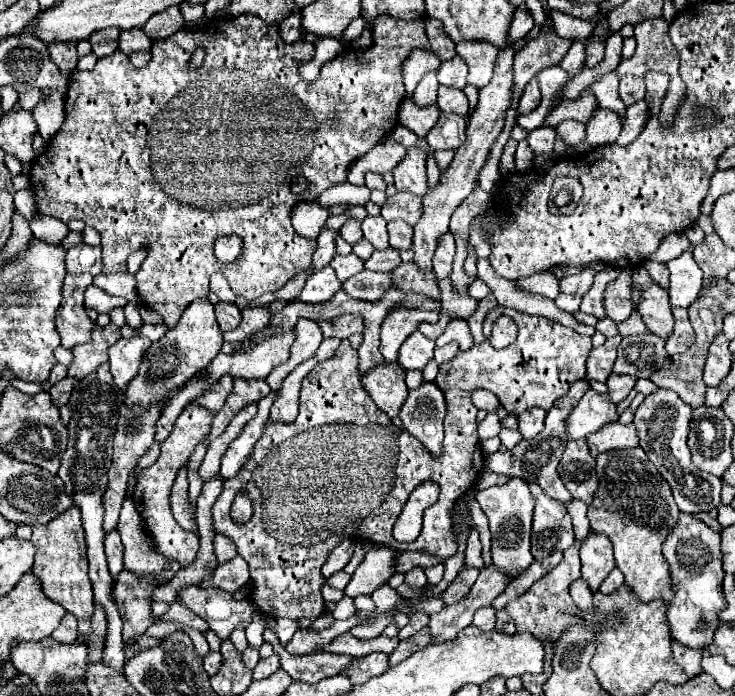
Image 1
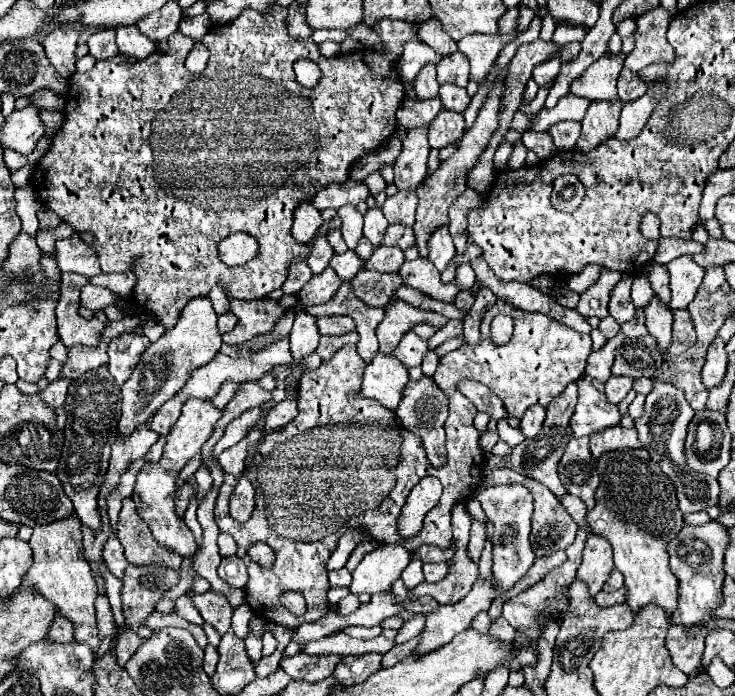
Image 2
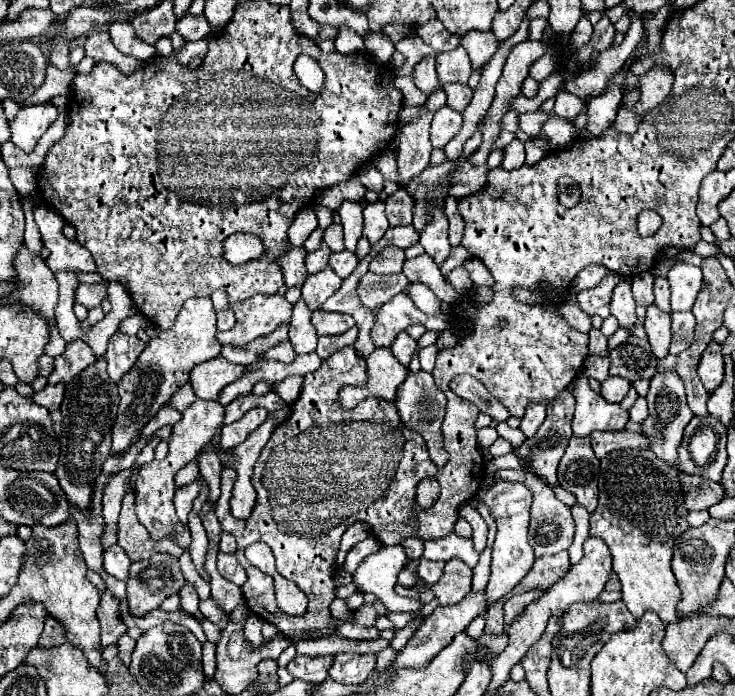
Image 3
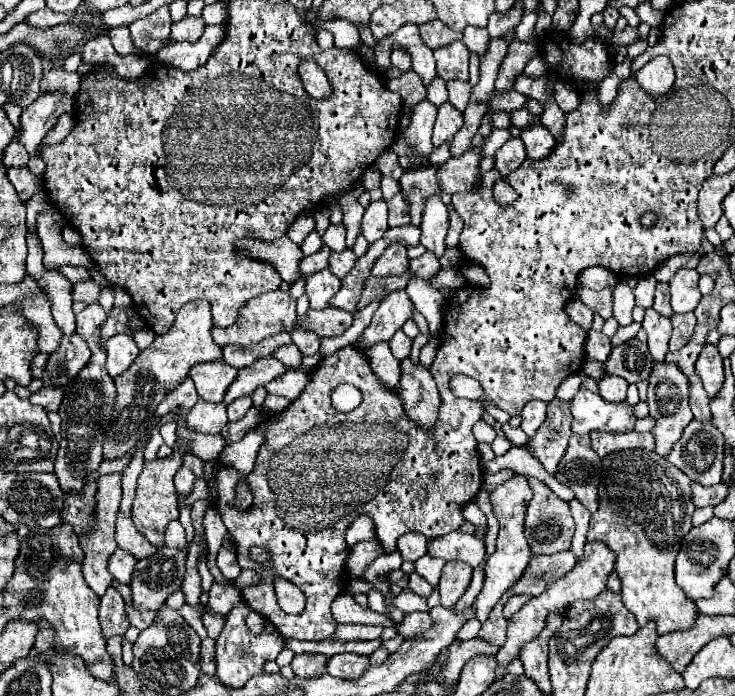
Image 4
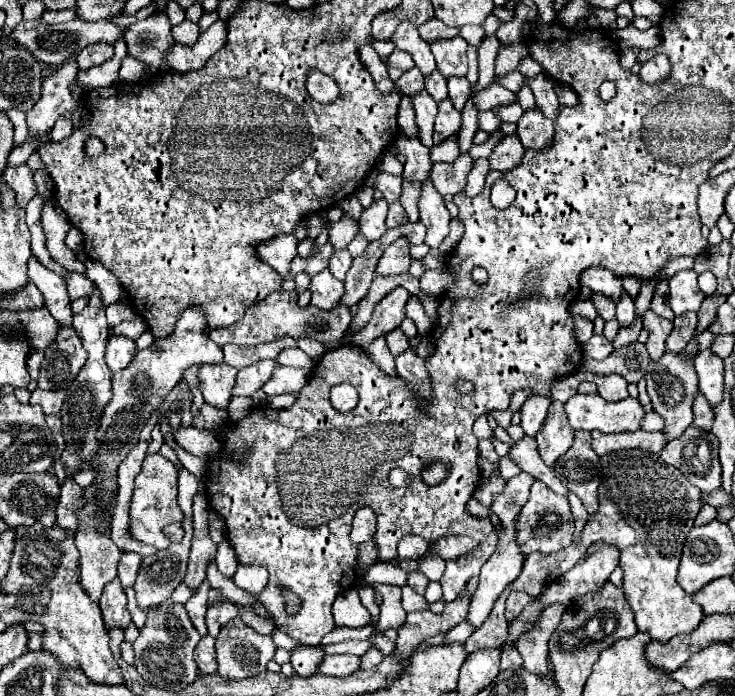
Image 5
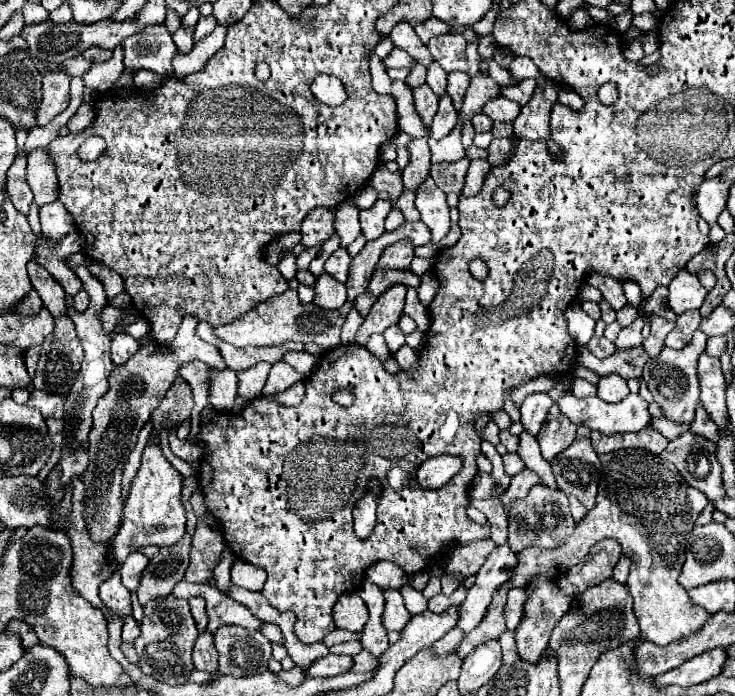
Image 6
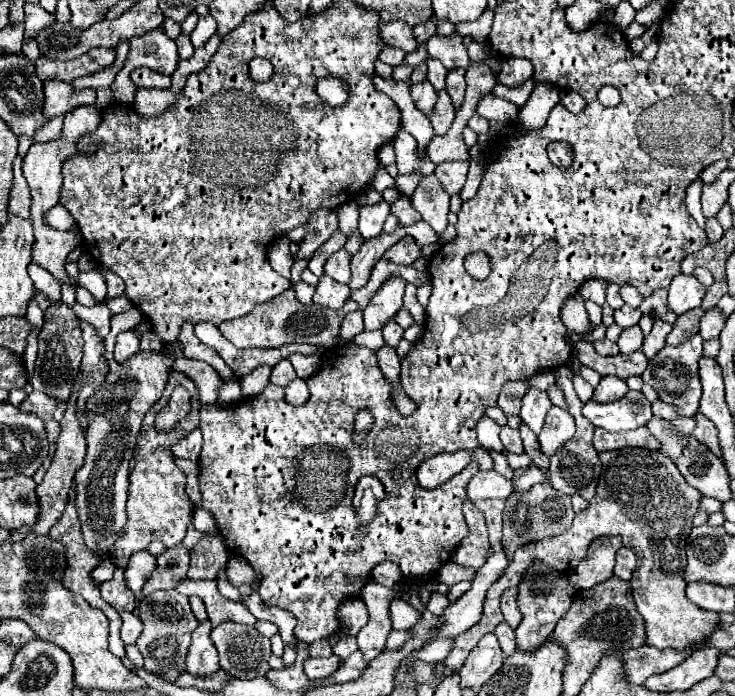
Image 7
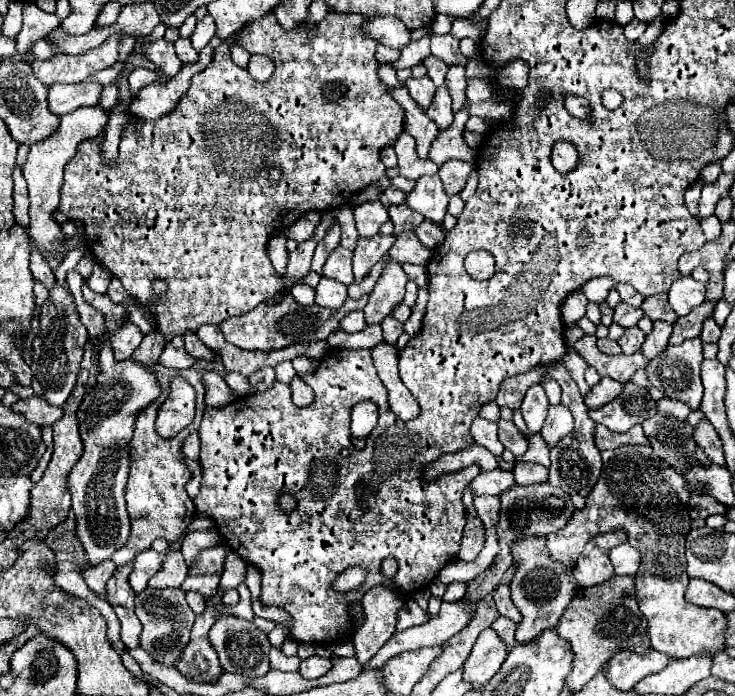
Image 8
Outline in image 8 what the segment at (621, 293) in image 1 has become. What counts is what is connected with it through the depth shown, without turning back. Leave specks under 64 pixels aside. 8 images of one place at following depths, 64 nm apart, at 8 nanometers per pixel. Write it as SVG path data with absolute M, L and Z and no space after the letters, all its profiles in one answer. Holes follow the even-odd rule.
M620 302L616 308L614 308L614 322L624 326L624 328L632 328L640 318L644 316L642 308L634 308L626 302Z

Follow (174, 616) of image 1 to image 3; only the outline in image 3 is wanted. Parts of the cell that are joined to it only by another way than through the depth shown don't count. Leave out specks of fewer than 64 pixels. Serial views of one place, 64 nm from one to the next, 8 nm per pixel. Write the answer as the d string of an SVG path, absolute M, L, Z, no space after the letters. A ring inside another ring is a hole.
M184 584L184 588L178 592L180 594L180 600L182 600L182 610L186 610L186 612L190 612L190 614L194 614L198 620L202 620L202 616L200 616L200 608L198 608L198 604L200 604L200 598L198 598L198 594L196 594L196 588L192 586L192 584Z

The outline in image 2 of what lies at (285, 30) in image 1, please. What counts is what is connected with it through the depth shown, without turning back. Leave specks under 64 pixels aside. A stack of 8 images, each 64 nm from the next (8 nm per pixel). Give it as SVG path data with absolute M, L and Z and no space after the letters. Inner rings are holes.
M292 2L288 6L288 18L286 18L286 24L288 24L288 32L292 38L300 38L300 40L306 40L312 36L314 28L308 28L308 22L304 20L304 4L298 4L298 2Z

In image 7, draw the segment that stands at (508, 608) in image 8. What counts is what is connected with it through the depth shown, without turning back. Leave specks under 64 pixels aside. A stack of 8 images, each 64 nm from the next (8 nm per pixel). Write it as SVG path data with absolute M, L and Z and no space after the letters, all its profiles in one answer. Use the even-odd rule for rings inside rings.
M508 588L502 596L500 596L500 608L504 614L504 620L516 628L520 624L520 610L516 606L516 588Z

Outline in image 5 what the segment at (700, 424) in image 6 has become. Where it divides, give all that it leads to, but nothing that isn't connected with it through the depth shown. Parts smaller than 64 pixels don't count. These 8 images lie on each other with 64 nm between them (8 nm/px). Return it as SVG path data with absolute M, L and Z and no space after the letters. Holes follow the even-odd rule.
M698 394L694 398L694 426L704 432L710 432L712 422L714 422L714 412L712 412L708 400L702 394Z

